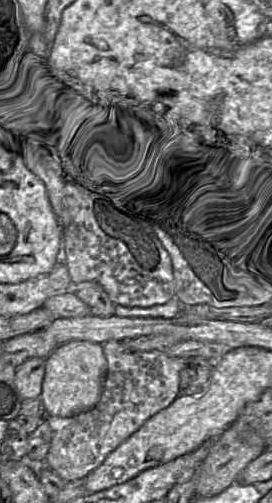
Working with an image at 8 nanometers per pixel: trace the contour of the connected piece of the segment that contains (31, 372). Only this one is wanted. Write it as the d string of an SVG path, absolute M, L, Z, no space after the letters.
M48 357L29 358L17 368L17 382L26 400L39 398L42 394Z

